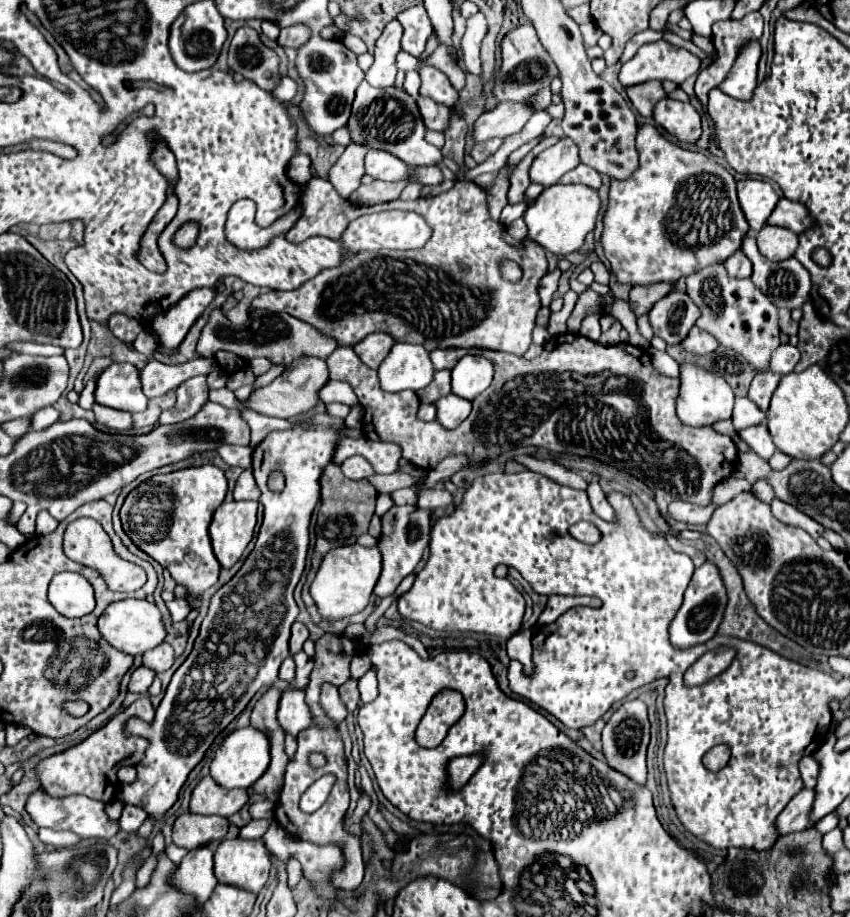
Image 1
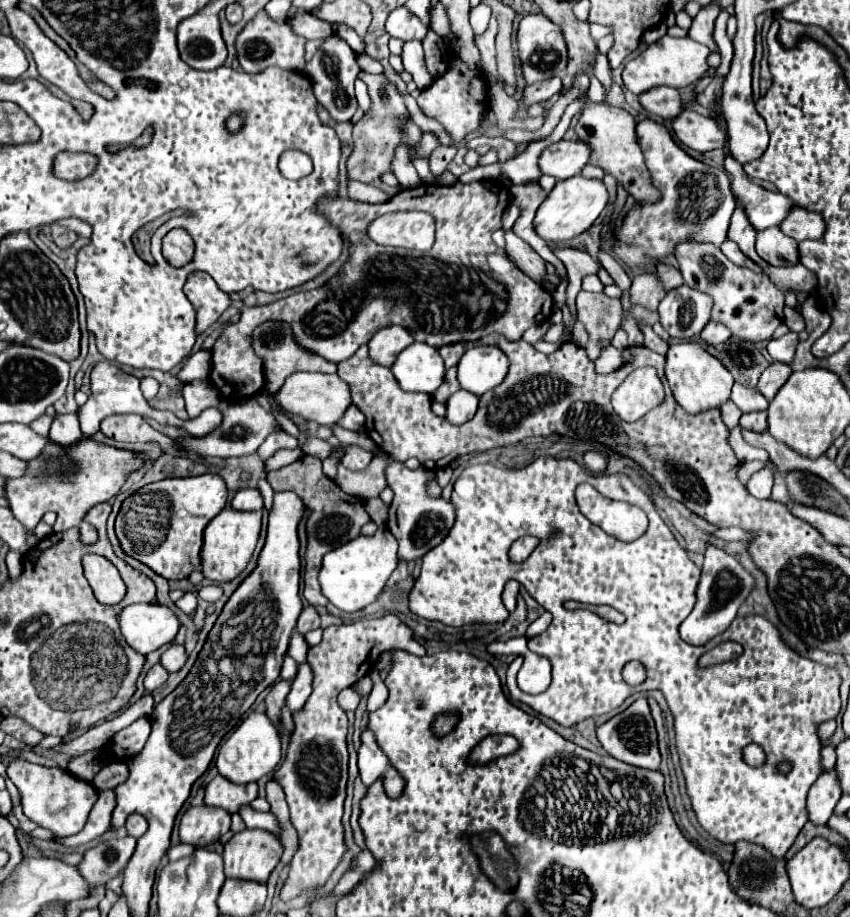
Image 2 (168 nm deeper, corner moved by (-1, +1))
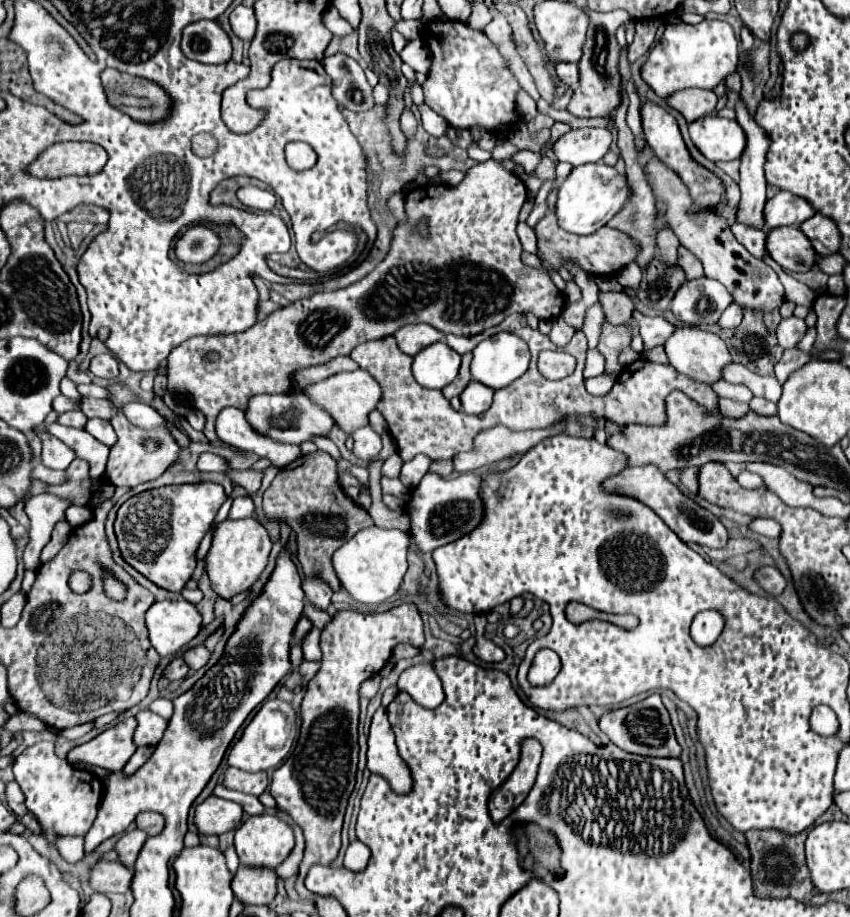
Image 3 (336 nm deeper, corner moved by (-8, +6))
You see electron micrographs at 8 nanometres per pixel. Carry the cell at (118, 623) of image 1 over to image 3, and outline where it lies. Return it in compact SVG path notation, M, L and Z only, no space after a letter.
M186 600L154 602L146 612L148 638L160 656L186 646L200 632L202 616Z

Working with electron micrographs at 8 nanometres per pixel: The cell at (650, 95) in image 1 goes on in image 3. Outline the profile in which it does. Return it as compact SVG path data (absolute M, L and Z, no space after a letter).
M688 88L678 90L676 94L666 98L666 104L678 110L688 124L710 114L716 108L716 94L712 90L700 90L700 88Z

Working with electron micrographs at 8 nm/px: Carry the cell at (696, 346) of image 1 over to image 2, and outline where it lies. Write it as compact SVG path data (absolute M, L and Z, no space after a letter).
M709 321L705 325L705 329L701 331L701 339L707 341L709 345L719 345L719 343L727 341L729 337L731 337L731 331L723 323L715 323L715 321Z

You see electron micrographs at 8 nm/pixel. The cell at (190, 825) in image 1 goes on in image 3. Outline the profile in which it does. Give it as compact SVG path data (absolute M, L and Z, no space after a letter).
M218 796L206 798L194 810L194 826L200 834L224 834L238 828L242 820L242 810L236 802L222 800Z

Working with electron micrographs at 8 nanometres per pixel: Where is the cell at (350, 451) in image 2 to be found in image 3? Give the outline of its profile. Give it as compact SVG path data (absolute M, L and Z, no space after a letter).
M364 426L364 428L356 430L356 432L352 434L352 438L354 438L354 448L352 448L352 452L354 452L354 456L360 458L360 460L370 462L370 460L374 460L374 458L380 454L380 450L382 450L380 436L378 436L370 426Z

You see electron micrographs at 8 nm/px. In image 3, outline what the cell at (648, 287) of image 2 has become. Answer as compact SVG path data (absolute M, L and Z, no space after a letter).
M666 226L658 232L656 236L656 248L658 248L658 254L656 254L656 260L664 266L670 266L670 268L676 268L676 250L678 250L680 242L678 238L674 236L674 232Z

